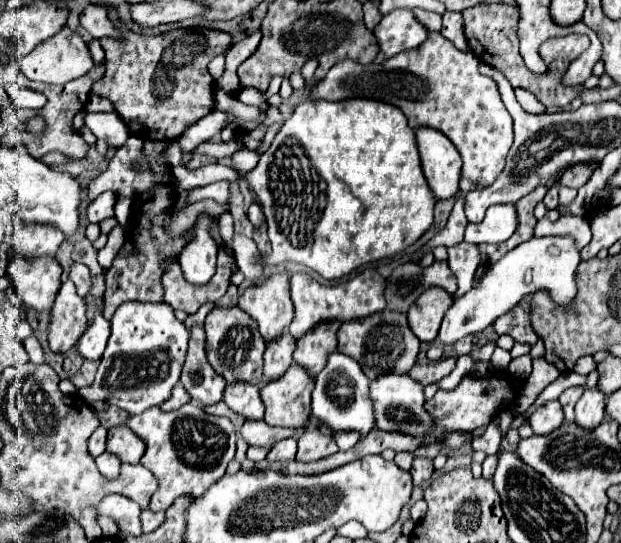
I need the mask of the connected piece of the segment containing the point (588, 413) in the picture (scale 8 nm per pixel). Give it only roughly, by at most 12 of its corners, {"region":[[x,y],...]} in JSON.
{"region":[[586,389],[576,403],[576,423],[594,429],[604,419],[604,395]]}

